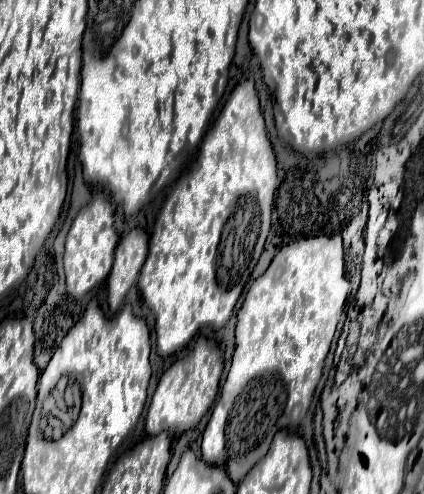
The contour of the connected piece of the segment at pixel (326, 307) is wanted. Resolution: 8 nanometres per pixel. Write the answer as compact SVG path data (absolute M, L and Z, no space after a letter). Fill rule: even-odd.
M339 235L301 239L277 251L267 271L249 287L245 301L237 313L233 363L221 395L211 411L209 423L203 431L201 453L205 463L221 465L221 459L225 463L227 415L243 387L265 371L275 371L279 375L277 379L283 381L285 409L283 415L277 417L277 431L281 427L289 429L291 417L297 417L295 423L305 417L315 387L321 379L323 363L329 353L347 295L349 281L345 279L345 261Z

